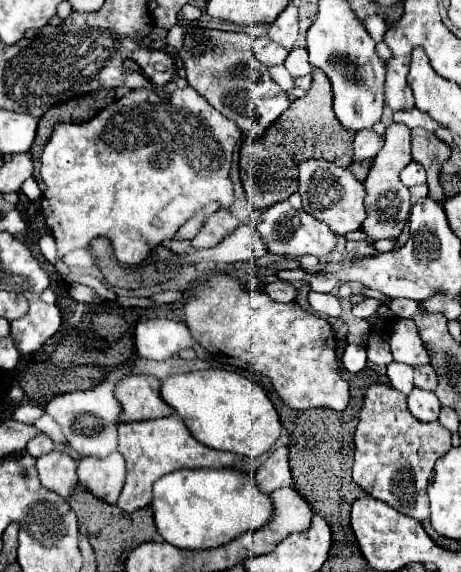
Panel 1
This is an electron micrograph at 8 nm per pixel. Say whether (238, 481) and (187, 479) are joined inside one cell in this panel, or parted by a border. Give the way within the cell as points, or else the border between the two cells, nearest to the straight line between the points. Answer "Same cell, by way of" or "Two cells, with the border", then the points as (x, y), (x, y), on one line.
Same cell, by way of (213, 479)

